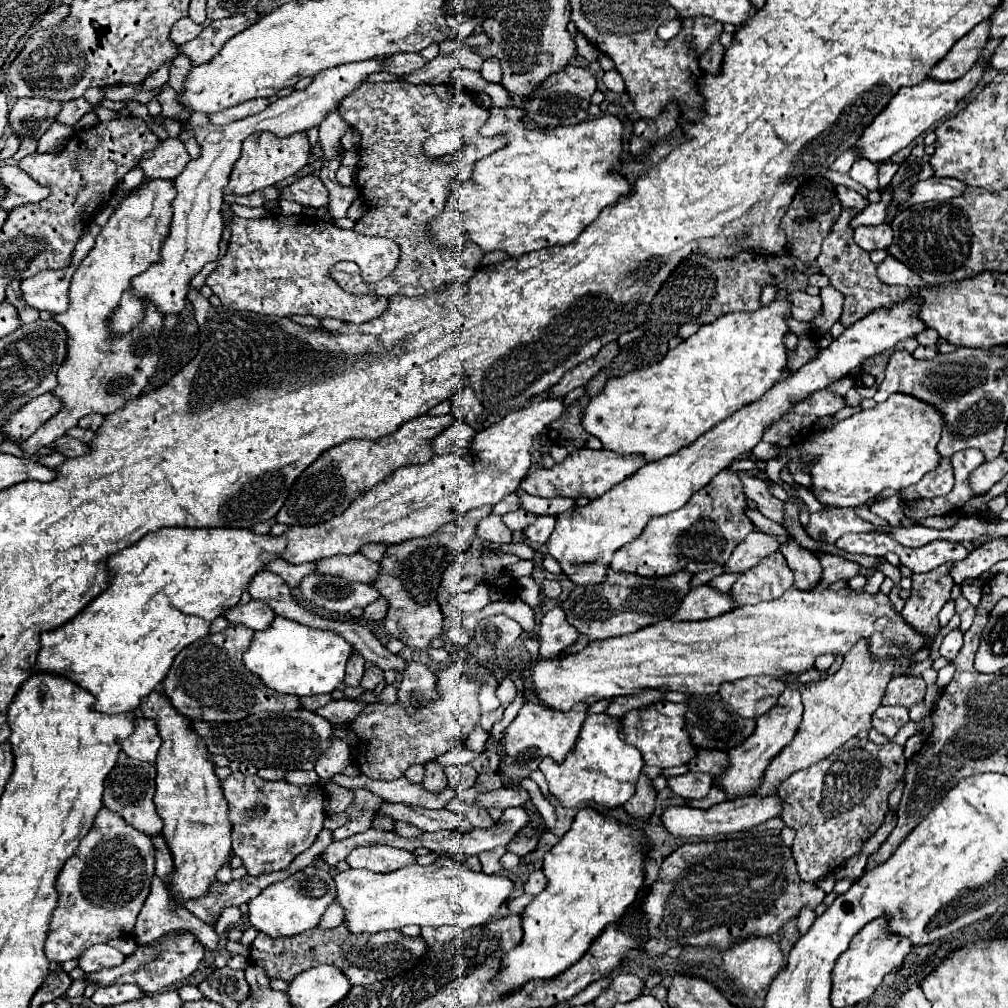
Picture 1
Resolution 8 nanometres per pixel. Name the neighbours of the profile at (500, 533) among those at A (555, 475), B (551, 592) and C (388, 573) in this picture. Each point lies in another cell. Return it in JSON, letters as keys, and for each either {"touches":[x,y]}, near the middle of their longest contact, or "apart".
{"A":"apart","B":"apart","C":{"touches":[479,522]}}

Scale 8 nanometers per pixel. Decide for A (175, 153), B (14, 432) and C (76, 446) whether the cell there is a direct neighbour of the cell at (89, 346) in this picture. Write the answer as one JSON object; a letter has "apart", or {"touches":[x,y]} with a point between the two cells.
{"A":{"touches":[162,179]},"B":{"touches":[48,419]},"C":{"touches":[56,439]}}

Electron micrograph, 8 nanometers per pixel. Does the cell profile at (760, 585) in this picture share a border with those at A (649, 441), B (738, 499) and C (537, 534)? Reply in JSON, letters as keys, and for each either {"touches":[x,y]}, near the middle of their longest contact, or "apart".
{"A":"apart","B":"apart","C":"apart"}

